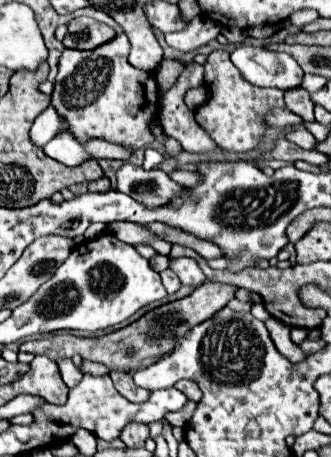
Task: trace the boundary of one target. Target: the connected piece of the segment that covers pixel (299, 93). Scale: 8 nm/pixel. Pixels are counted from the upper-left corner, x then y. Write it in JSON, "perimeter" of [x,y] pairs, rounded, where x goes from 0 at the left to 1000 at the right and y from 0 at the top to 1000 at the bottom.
{"perimeter":[[[891,193],[891,201],[861,206],[867,241],[909,254],[915,267],[946,267],[946,228],[934,219],[934,201],[921,193]]]}

